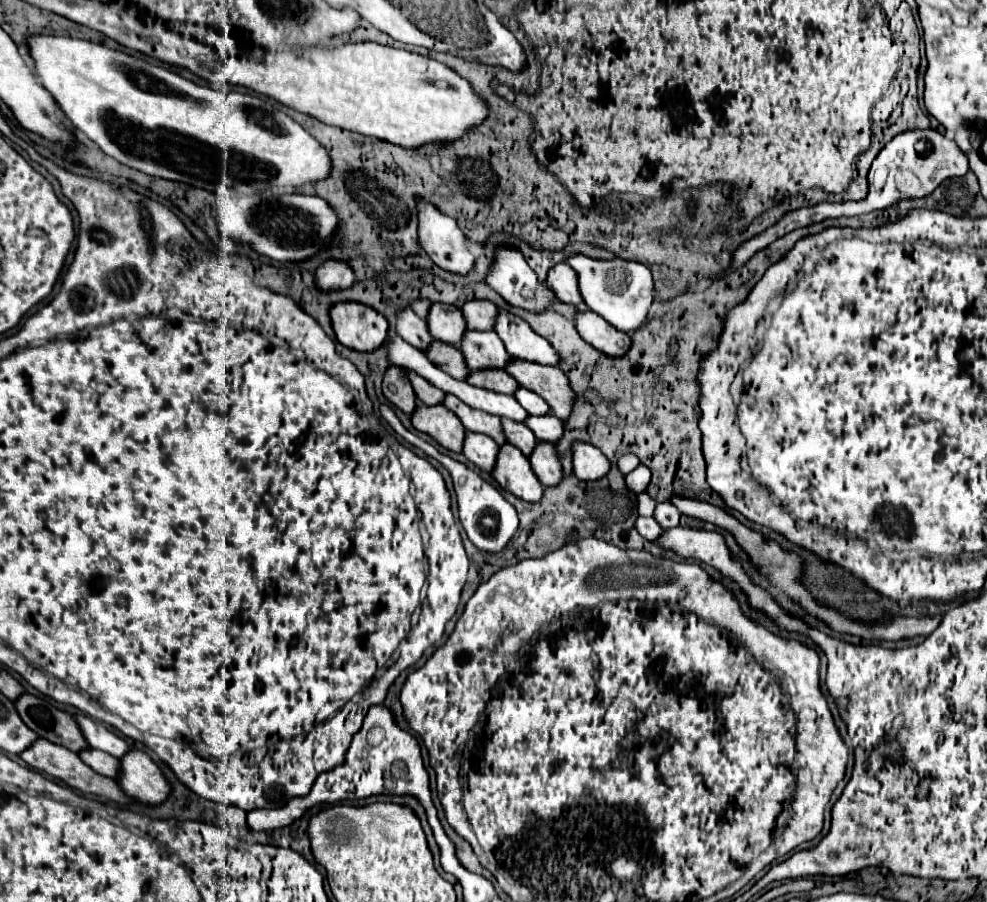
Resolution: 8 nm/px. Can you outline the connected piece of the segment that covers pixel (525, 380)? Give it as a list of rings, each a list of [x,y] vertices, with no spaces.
[[[517,358],[517,362],[513,362],[513,366],[509,366],[507,370],[523,388],[539,394],[545,402],[549,402],[553,414],[567,422],[571,412],[573,412],[573,404],[577,402],[577,394],[573,392],[569,378],[563,374],[561,368],[553,368],[553,366],[533,366],[533,362],[521,362]]]

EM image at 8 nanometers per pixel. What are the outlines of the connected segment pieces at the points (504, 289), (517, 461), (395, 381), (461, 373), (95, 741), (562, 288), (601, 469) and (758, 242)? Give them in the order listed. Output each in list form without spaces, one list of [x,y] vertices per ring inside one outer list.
[[[497,248],[493,268],[487,276],[487,284],[497,294],[501,294],[505,298],[505,302],[509,302],[509,306],[529,310],[529,312],[537,312],[537,314],[541,314],[543,310],[549,310],[553,300],[555,300],[555,292],[545,282],[539,282],[537,274],[527,266],[521,252],[515,248]]]
[[[513,444],[501,446],[493,478],[499,482],[503,490],[515,494],[525,502],[541,502],[543,498],[543,486],[531,470],[527,456],[521,454],[521,450]]]
[[[391,366],[383,378],[383,394],[391,404],[401,408],[407,416],[411,416],[417,408],[417,394],[405,374],[399,366]]]
[[[433,342],[433,346],[427,350],[427,356],[437,368],[441,368],[443,372],[447,372],[449,376],[453,376],[457,380],[465,380],[469,376],[467,362],[465,362],[461,350],[455,346],[445,346],[443,342]]]
[[[79,714],[75,718],[77,718],[77,722],[79,722],[79,726],[81,726],[81,730],[83,730],[91,748],[103,750],[103,752],[107,752],[115,758],[123,758],[131,750],[131,746],[123,738],[119,738],[117,734],[107,730],[103,724],[93,722],[91,718],[87,718],[83,714]]]
[[[567,262],[557,264],[555,268],[551,268],[549,276],[547,276],[547,282],[549,282],[549,286],[553,286],[553,290],[557,290],[557,298],[561,302],[573,304],[573,306],[579,306],[583,302],[581,292],[579,292],[577,272]]]
[[[575,442],[573,444],[573,470],[579,480],[593,482],[609,474],[611,462],[599,448],[587,442]]]
[[[927,128],[927,130],[909,130],[899,134],[897,138],[893,138],[893,142],[889,142],[873,160],[873,166],[869,170],[869,194],[865,198],[865,202],[839,202],[839,204],[831,204],[831,202],[821,202],[817,206],[811,208],[801,208],[801,210],[793,210],[787,216],[783,216],[775,226],[771,226],[769,230],[765,230],[763,234],[755,236],[749,242],[741,244],[741,250],[737,250],[737,266],[743,266],[757,250],[763,250],[767,244],[771,244],[773,240],[789,234],[795,228],[805,228],[809,224],[827,220],[827,218],[839,218],[839,216],[859,216],[863,212],[871,212],[871,210],[887,210],[889,206],[895,206],[901,200],[909,200],[909,198],[925,198],[929,196],[943,180],[947,178],[959,178],[965,176],[969,172],[969,160],[967,156],[959,150],[959,146],[949,140],[947,136],[941,136],[939,132]]]

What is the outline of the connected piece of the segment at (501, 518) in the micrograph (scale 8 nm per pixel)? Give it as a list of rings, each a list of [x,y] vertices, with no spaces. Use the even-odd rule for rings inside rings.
[[[382,403],[380,405],[380,413],[381,416],[389,422],[389,426],[391,426],[403,440],[407,440],[409,444],[417,446],[419,450],[423,450],[427,456],[435,458],[437,462],[441,462],[441,464],[449,470],[449,474],[451,474],[451,478],[453,478],[453,484],[455,484],[455,492],[457,492],[459,518],[461,518],[461,524],[463,524],[463,528],[465,528],[469,540],[471,540],[479,550],[483,550],[483,552],[501,552],[501,550],[507,546],[507,542],[511,540],[511,536],[515,534],[517,526],[519,526],[515,508],[499,494],[499,490],[495,490],[489,482],[485,482],[483,478],[479,478],[479,474],[475,474],[473,470],[469,470],[469,468],[463,466],[461,462],[457,462],[457,460],[453,460],[453,458],[441,454],[435,446],[431,446],[429,442],[425,442],[425,440],[419,438],[417,434],[409,432],[409,430],[401,424],[401,420],[397,418],[397,414],[395,414],[388,403]]]

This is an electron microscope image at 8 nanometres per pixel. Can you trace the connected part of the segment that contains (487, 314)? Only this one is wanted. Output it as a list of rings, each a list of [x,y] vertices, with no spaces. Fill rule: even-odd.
[[[477,300],[477,302],[465,304],[461,308],[461,312],[465,314],[469,330],[485,332],[485,330],[493,330],[495,328],[495,320],[497,320],[497,312],[499,310],[489,300]]]

